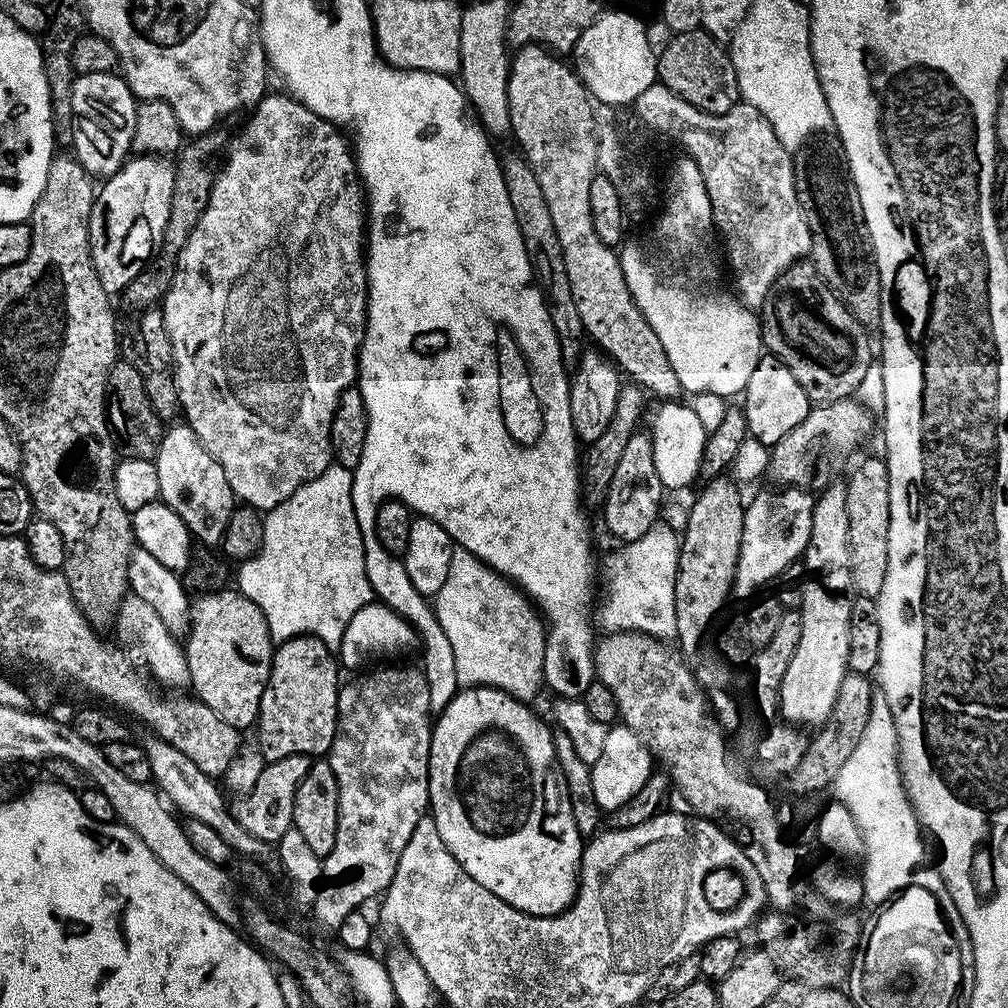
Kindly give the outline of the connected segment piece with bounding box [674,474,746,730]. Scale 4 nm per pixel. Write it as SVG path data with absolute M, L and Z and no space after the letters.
M723 474L709 479L688 512L684 532L682 528L674 582L674 615L678 617L676 640L679 651L704 689L711 711L720 721L720 727L731 730L740 724L740 704L728 685L728 676L724 673L724 656L712 637L712 627L716 624L716 615L723 610L724 603L730 597L732 581L736 579L746 500L740 497L739 490L735 488L737 485L727 478Z

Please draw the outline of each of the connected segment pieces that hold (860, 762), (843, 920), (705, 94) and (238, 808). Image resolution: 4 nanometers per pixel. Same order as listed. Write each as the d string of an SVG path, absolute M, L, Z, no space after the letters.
M876 690L872 694L870 706L870 722L866 722L866 731L858 746L854 746L854 754L838 770L838 778L834 785L835 799L845 804L858 826L862 830L864 839L864 900L867 903L883 905L892 900L901 890L912 885L925 888L936 896L940 912L948 928L952 932L954 942L958 946L960 955L960 995L961 1005L967 1006L974 990L974 950L972 939L966 930L966 922L962 922L962 914L958 914L958 906L954 906L954 898L944 885L944 879L939 871L928 864L928 856L924 853L925 833L920 826L920 818L912 802L908 797L908 791L904 789L904 775L900 772L900 747L898 746L898 734L894 726L894 714L886 702L883 692Z
M836 910L832 916L832 932L836 935L836 940L832 940L829 944L820 944L824 940L824 936L820 933L820 928L816 924L812 924L809 928L800 928L793 936L788 936L788 924L783 920L783 915L772 914L776 916L768 916L764 914L759 917L760 924L760 940L769 949L776 948L775 955L781 961L788 960L792 956L792 952L788 948L793 948L798 955L792 960L793 977L799 978L807 983L817 986L840 986L848 979L848 969L857 955L858 949L862 944L862 928L860 932L860 920L855 916L852 910Z
M703 27L675 33L671 39L658 52L659 83L678 94L678 98L690 102L690 106L698 106L698 110L715 116L726 114L735 104L741 103L735 66L732 65L729 49L721 41L704 31Z
M290 754L290 758L265 763L256 788L248 795L241 795L236 800L237 804L231 805L230 811L236 821L259 840L278 842L282 834L286 834L286 830L292 827L296 791L311 765L311 757L302 754Z

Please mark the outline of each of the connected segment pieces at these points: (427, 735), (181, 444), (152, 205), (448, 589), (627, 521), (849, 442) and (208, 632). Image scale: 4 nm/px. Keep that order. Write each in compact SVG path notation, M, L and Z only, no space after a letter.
M382 668L372 672L365 671L360 677L343 683L339 692L338 710L336 711L336 730L334 742L331 743L331 750L327 756L327 761L334 770L335 778L338 781L338 831L337 841L330 850L330 854L323 857L321 863L321 885L317 889L315 902L312 911L317 920L324 926L338 930L346 916L364 906L364 902L372 899L376 894L381 895L387 891L390 882L393 880L394 871L397 870L398 860L402 856L402 851L406 848L406 843L414 832L418 822L422 820L429 811L429 750L432 741L432 726L434 718L430 708L430 693L428 684L421 669L402 668Z
M176 422L165 431L160 439L160 453L156 456L155 464L160 487L159 499L182 518L191 535L201 545L219 545L234 507L234 497L230 482L226 482L226 474L222 474L222 466L218 466L215 458L200 445L199 438L189 424Z
M136 154L124 161L113 176L107 177L95 193L90 218L88 219L88 249L92 255L92 265L102 282L102 290L110 294L123 293L134 278L152 259L158 242L164 239L166 218L170 216L170 194L174 190L176 165L171 159L155 154Z
M456 546L450 554L446 583L434 598L434 607L443 633L454 650L457 682L461 689L497 688L515 700L532 702L544 684L544 647L546 624L531 600L508 579L483 564L470 550Z
M638 430L626 442L622 459L614 469L614 478L610 478L608 495L604 497L602 511L604 524L617 536L617 541L627 542L642 538L650 526L654 526L660 519L660 503L664 500L666 489L658 478L658 470L654 470L654 456L652 454L652 438L647 431Z
M845 398L809 409L798 427L771 445L768 466L765 469L767 479L770 478L773 485L784 488L806 488L816 474L823 448L834 449L835 456L840 460L848 457L872 430L871 416L855 400Z
M238 590L228 591L205 592L191 601L186 633L188 644L183 645L183 650L190 668L190 688L192 692L196 691L193 692L195 699L210 706L210 710L214 710L218 718L230 722L230 726L247 730L260 718L260 699L272 669L274 641L262 610L258 610L258 606Z

